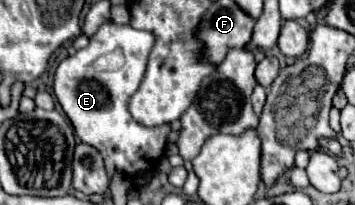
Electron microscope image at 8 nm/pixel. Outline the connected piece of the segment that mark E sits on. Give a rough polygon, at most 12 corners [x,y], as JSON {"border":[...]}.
{"border":[[104,22],[54,94],[108,176],[148,174],[170,126],[126,108],[152,32]]}

